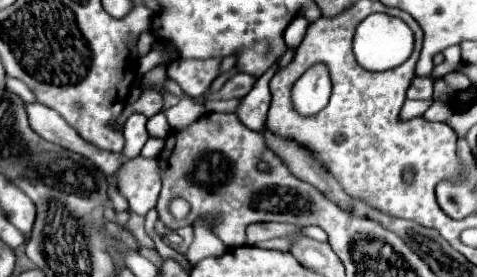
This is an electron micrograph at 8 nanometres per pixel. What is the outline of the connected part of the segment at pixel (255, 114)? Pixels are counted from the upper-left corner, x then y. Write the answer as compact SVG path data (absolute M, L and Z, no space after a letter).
M278 60L272 64L270 70L266 70L256 86L248 92L248 96L242 98L242 104L238 108L238 118L240 122L244 122L250 130L262 130L264 122L266 122L266 112L270 108L270 88L268 82L274 76L274 72L278 70Z

